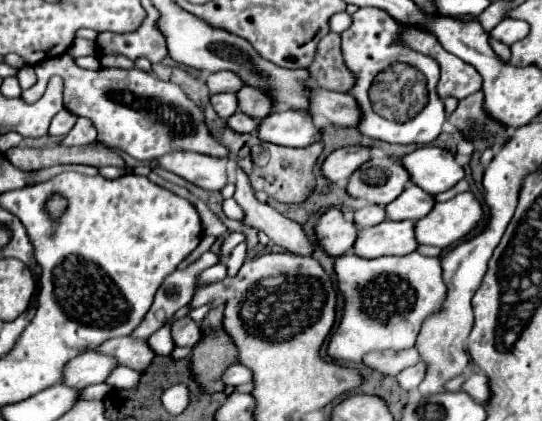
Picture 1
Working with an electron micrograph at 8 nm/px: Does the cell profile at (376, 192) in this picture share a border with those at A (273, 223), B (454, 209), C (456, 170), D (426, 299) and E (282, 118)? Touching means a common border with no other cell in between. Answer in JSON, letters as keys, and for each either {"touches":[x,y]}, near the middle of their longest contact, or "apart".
{"A":"apart","B":"apart","C":{"touches":[404,168]},"D":"apart","E":"apart"}

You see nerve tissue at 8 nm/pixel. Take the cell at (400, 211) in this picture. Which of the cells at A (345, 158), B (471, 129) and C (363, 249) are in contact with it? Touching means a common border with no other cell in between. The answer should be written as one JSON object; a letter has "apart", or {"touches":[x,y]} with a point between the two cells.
{"A":"apart","B":"apart","C":{"touches":[400,220]}}

